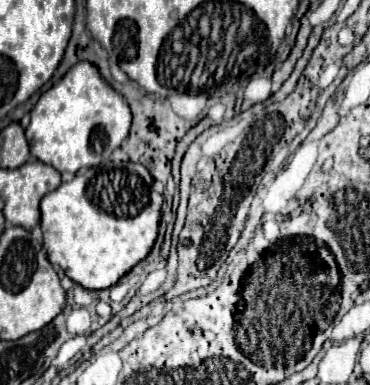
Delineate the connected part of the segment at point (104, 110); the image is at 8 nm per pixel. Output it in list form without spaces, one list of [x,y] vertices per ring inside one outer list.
[[[78,62],[58,84],[40,96],[30,112],[26,138],[34,158],[54,166],[58,172],[76,174],[80,168],[92,168],[110,158],[128,136],[130,122],[132,116],[126,100],[102,80],[96,66]]]

